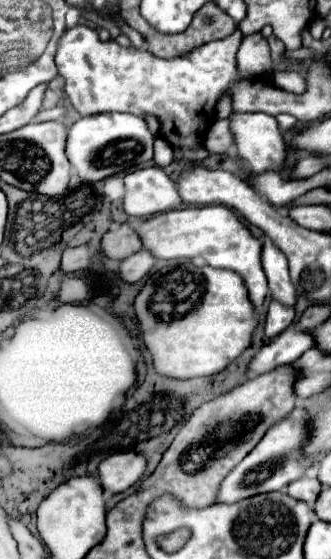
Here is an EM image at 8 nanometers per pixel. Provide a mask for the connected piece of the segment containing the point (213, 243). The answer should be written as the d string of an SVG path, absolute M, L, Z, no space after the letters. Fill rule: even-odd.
M200 206L182 208L156 214L152 220L144 220L138 226L144 248L150 248L160 260L174 258L204 258L214 268L228 268L238 272L248 286L250 300L254 306L262 306L268 294L268 282L260 264L262 242L250 234L250 230L238 220L238 216L226 206Z

